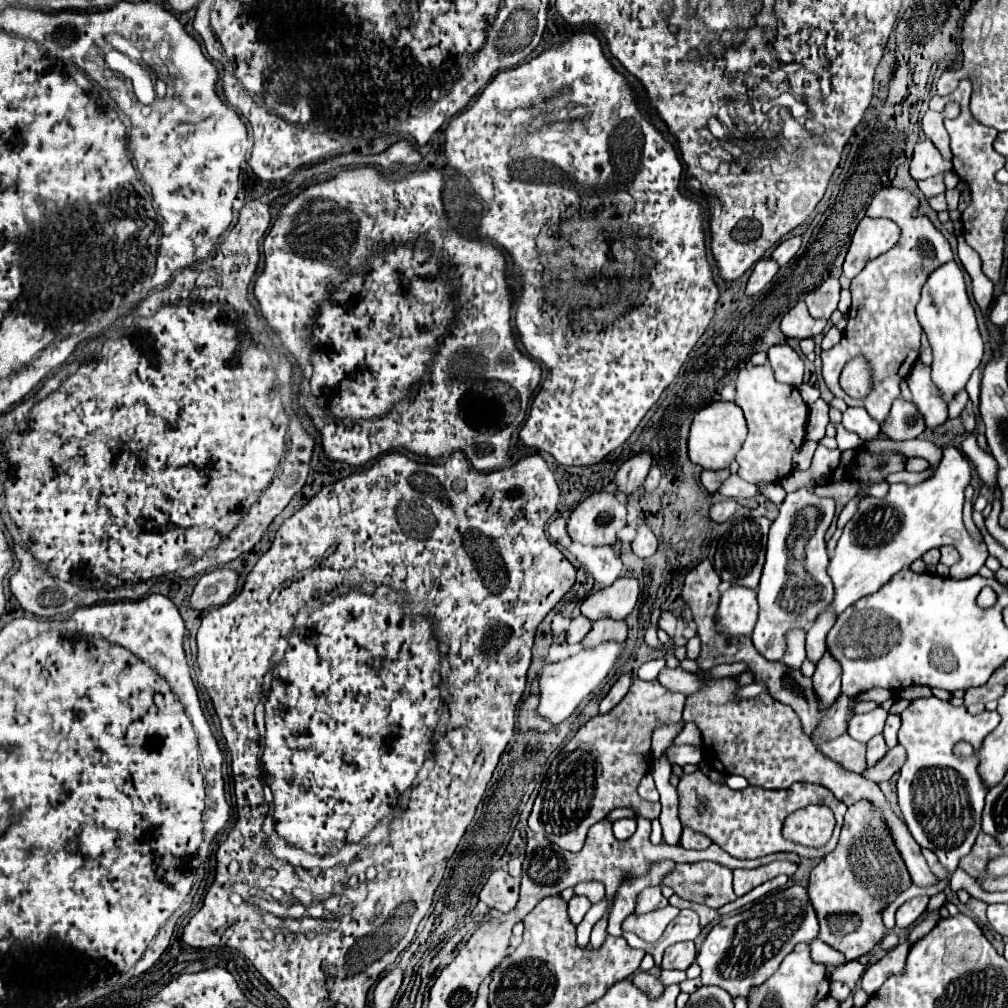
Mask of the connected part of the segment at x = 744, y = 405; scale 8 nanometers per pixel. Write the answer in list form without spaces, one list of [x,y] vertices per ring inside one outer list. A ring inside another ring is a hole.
[[[768,365],[742,369],[736,379],[736,405],[744,411],[748,437],[736,455],[738,475],[748,483],[776,483],[792,473],[792,455],[804,443],[808,405],[796,387],[778,383]]]

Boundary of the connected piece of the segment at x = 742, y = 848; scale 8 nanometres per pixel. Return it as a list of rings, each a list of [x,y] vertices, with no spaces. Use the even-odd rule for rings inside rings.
[[[696,771],[692,775],[680,777],[678,793],[680,793],[678,817],[680,817],[682,827],[690,827],[692,831],[698,831],[698,833],[710,837],[712,843],[716,843],[718,847],[722,847],[726,853],[730,853],[736,859],[756,859],[756,857],[764,857],[764,855],[780,853],[780,851],[794,851],[796,855],[810,859],[810,861],[822,859],[830,851],[834,851],[842,823],[844,823],[844,813],[846,813],[846,805],[842,801],[838,801],[833,793],[830,793],[822,785],[811,783],[797,782],[790,789],[784,789],[784,791],[768,791],[762,787],[746,787],[742,791],[734,791],[728,785],[714,783],[702,771]],[[810,803],[826,803],[836,815],[834,835],[820,849],[806,849],[798,843],[788,843],[780,835],[786,815],[790,815],[792,811],[796,811],[800,807],[806,807]],[[700,805],[704,807],[704,811],[700,811]]]

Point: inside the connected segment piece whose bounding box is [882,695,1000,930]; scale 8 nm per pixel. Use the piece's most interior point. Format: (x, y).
(943, 812)

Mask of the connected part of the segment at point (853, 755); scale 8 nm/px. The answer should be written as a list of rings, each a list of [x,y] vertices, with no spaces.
[[[840,735],[830,741],[822,741],[820,751],[826,753],[830,759],[842,763],[850,771],[862,774],[867,769],[866,745],[854,741],[850,735]]]

